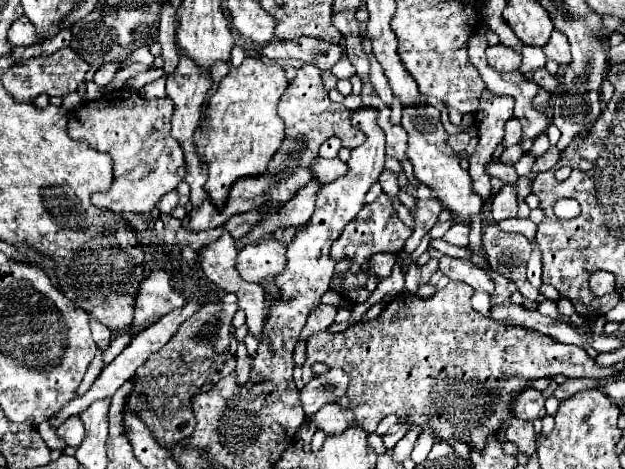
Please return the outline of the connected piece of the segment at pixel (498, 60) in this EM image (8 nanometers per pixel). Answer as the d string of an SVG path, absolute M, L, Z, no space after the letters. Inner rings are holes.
M506 45L488 47L486 55L488 55L488 63L496 71L516 71L520 67L520 61L522 61L522 55Z

